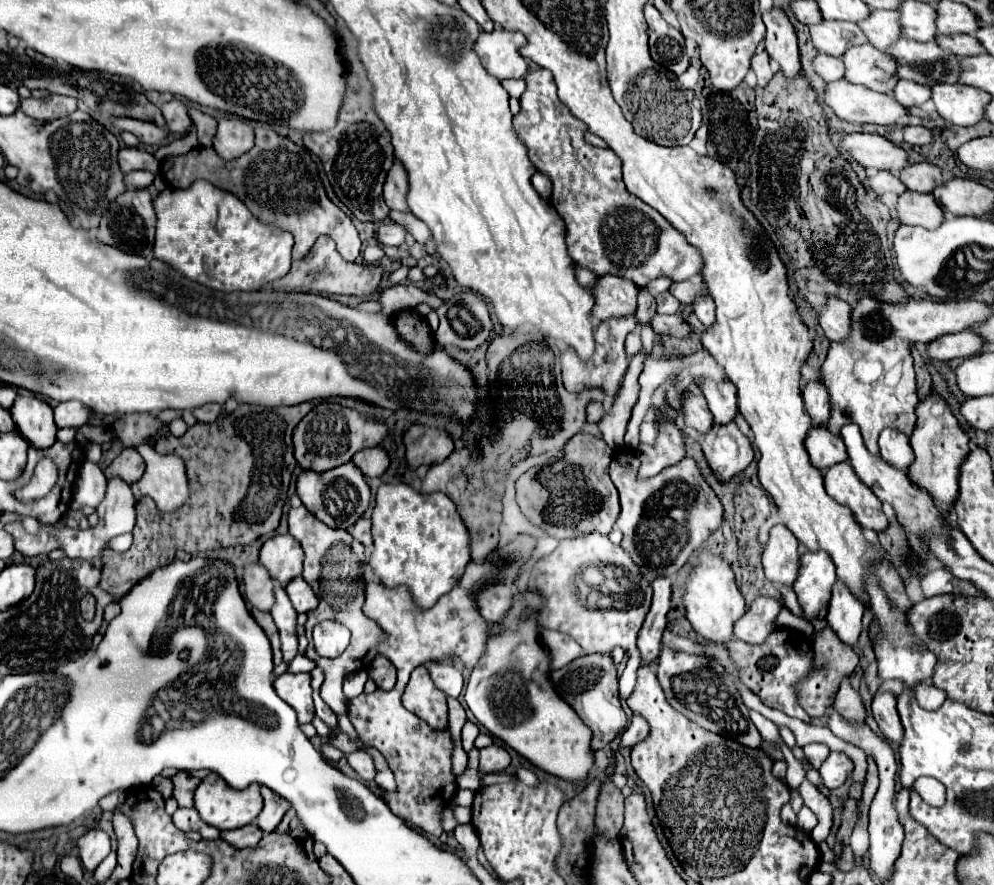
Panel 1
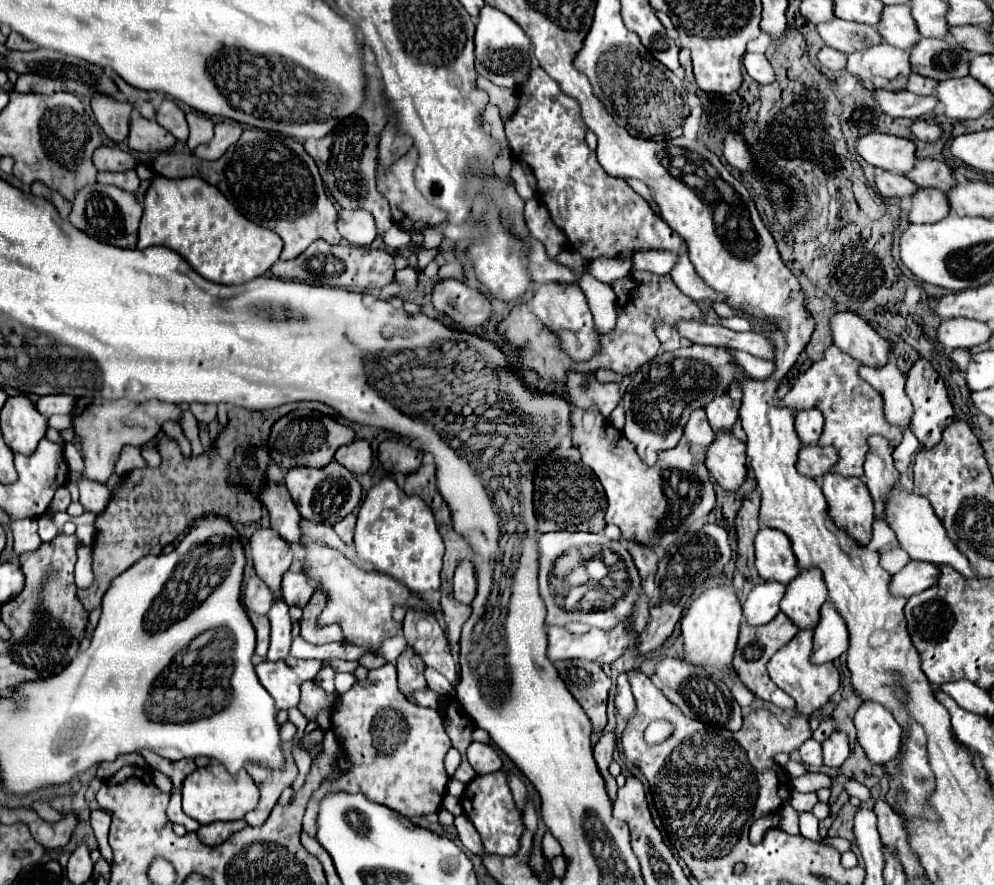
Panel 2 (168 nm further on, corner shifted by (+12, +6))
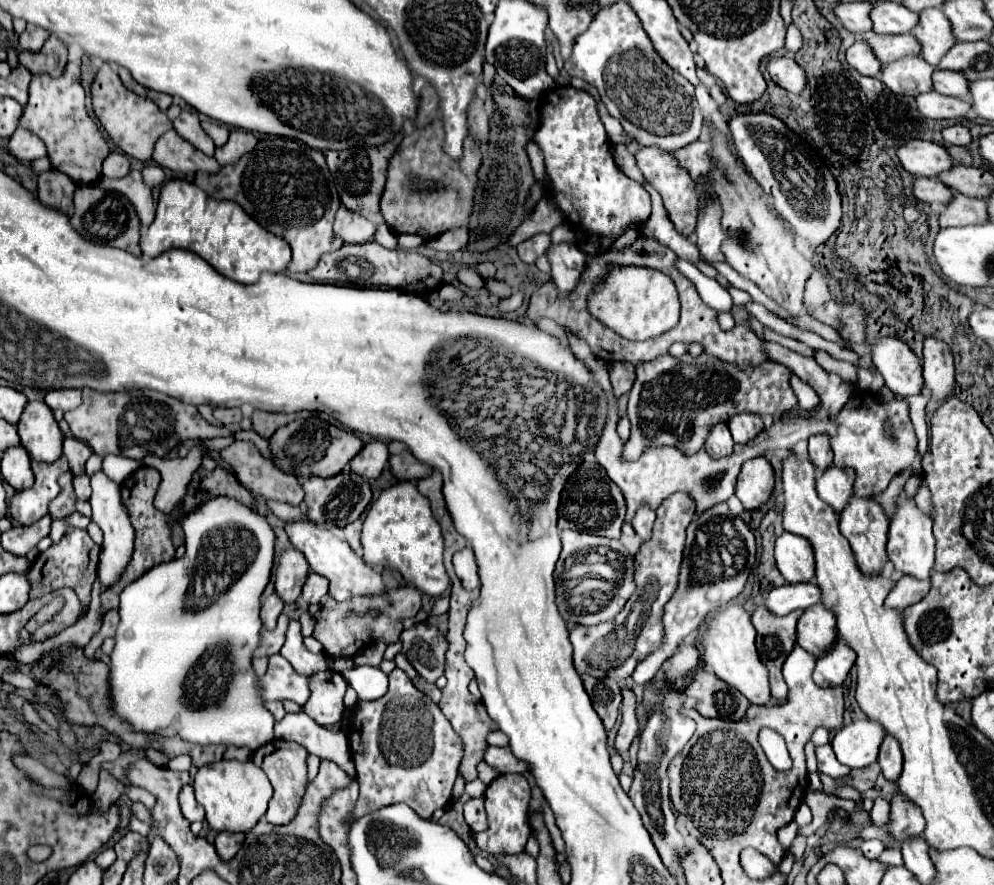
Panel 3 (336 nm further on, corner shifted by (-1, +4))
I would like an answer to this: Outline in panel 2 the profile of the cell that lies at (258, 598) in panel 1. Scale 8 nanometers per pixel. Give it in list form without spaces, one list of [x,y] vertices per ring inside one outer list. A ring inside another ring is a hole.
[[[252,574],[248,580],[246,580],[246,586],[244,586],[244,594],[242,594],[242,600],[244,600],[244,606],[252,612],[258,612],[258,614],[266,614],[272,606],[272,592],[270,588],[256,576]]]

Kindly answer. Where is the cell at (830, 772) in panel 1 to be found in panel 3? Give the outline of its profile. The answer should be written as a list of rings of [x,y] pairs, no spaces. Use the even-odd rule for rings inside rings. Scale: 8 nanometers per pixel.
[[[863,718],[843,726],[833,738],[833,750],[841,764],[849,768],[863,768],[877,760],[879,746],[885,738],[885,730],[879,722]]]

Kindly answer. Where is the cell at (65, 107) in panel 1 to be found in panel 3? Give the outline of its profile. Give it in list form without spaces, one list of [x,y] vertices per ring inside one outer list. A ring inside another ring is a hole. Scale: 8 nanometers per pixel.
[[[51,34],[39,52],[21,52],[19,62],[27,66],[33,74],[47,72],[51,76],[59,76],[67,64],[67,44],[59,42],[59,38]]]

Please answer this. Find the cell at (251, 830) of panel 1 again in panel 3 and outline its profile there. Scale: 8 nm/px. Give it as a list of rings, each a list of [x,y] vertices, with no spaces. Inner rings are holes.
[[[221,832],[217,838],[215,838],[215,850],[219,854],[219,858],[223,862],[229,862],[237,850],[241,848],[245,840],[245,834],[229,834],[229,832]]]

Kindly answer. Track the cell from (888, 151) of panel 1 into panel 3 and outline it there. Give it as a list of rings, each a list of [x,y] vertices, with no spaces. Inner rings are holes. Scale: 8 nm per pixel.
[[[911,140],[897,150],[897,156],[905,170],[915,176],[933,176],[937,178],[941,172],[949,170],[953,158],[949,156],[947,148],[935,142],[925,140]]]

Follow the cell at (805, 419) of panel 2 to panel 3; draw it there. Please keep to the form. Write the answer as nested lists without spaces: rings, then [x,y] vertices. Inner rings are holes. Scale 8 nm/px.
[[[825,434],[809,438],[809,460],[815,466],[815,472],[821,474],[833,464],[833,450]]]

